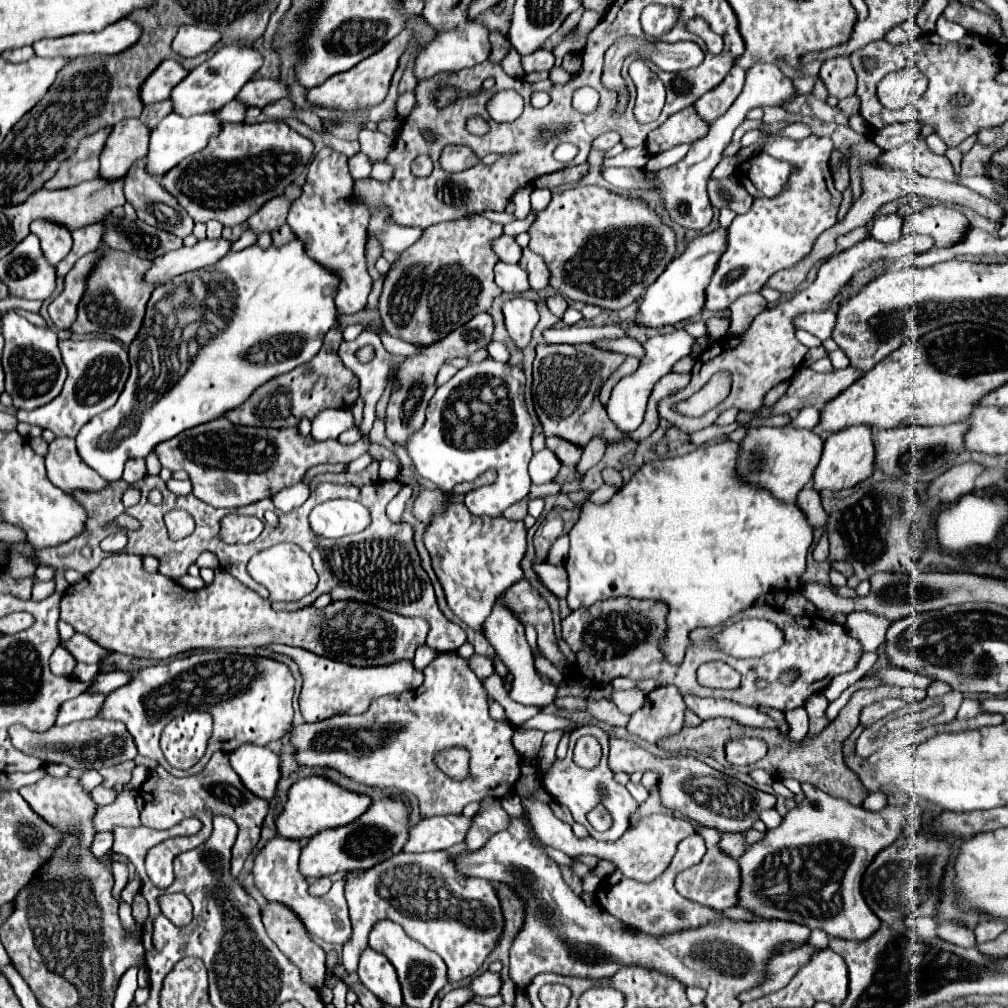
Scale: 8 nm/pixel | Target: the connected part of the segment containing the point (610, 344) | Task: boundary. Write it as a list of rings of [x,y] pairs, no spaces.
[[[616,339],[616,340],[598,340],[593,342],[594,345],[607,351],[618,351],[618,353],[626,353],[630,357],[636,357],[636,359],[642,359],[644,357],[644,347],[634,341],[634,339]]]

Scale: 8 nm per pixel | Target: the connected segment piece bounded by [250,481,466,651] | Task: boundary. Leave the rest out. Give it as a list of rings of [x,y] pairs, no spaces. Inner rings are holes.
[[[378,481],[378,485],[366,485],[362,489],[354,487],[354,485],[320,483],[302,507],[298,507],[290,513],[278,511],[278,517],[280,517],[278,527],[270,527],[268,523],[264,523],[264,531],[260,533],[260,537],[250,543],[252,555],[256,555],[272,545],[278,545],[278,543],[286,543],[286,541],[296,543],[302,549],[306,549],[308,555],[312,555],[314,569],[318,571],[318,577],[320,577],[318,587],[310,595],[306,595],[304,599],[300,599],[296,603],[274,603],[274,609],[276,611],[298,611],[298,609],[310,607],[322,593],[328,593],[332,597],[332,601],[352,599],[352,601],[372,603],[374,607],[380,607],[380,609],[386,609],[386,611],[392,611],[392,613],[398,613],[404,617],[424,617],[432,627],[428,633],[428,645],[438,651],[456,651],[462,643],[466,643],[466,631],[460,625],[448,621],[436,603],[432,581],[428,579],[426,571],[422,569],[422,561],[420,561],[420,555],[414,545],[414,527],[408,523],[392,523],[386,515],[386,505],[390,503],[390,499],[394,499],[398,495],[400,489],[402,489],[402,483],[398,483],[398,481]],[[328,499],[360,501],[362,505],[370,507],[372,525],[362,533],[346,535],[342,539],[322,539],[318,535],[312,535],[310,523],[308,523],[308,513],[318,503],[328,501]],[[336,551],[338,551],[338,573],[334,567]],[[360,559],[362,559],[362,569],[358,565],[354,565],[354,561],[358,563]]]

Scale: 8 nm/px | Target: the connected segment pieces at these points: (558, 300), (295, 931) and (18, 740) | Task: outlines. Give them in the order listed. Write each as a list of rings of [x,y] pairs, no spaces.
[[[554,295],[554,297],[548,297],[546,301],[548,301],[548,309],[550,309],[558,319],[562,319],[562,315],[564,315],[564,311],[566,311],[566,307],[568,307],[566,299],[564,299],[562,295]]]
[[[266,903],[262,909],[262,923],[278,949],[298,967],[300,979],[312,989],[322,987],[326,955],[322,947],[310,939],[308,931],[304,931],[304,923],[300,923],[300,919],[284,919],[282,903]]]
[[[100,717],[64,725],[64,727],[52,727],[44,735],[32,733],[26,727],[16,723],[10,727],[10,739],[12,739],[12,745],[24,753],[42,757],[48,763],[62,763],[62,757],[64,757],[64,763],[68,763],[70,767],[86,767],[86,769],[114,767],[124,761],[132,761],[138,755],[136,743],[132,735],[128,733],[128,729],[124,727],[124,723],[106,721]]]

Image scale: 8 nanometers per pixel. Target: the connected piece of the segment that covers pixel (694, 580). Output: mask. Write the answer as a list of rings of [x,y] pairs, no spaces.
[[[722,439],[718,443],[706,445],[706,447],[698,447],[682,457],[672,457],[672,459],[656,459],[650,461],[646,465],[642,465],[630,479],[630,483],[624,485],[624,489],[620,489],[608,503],[604,505],[596,505],[590,501],[582,503],[582,515],[578,519],[578,523],[572,527],[572,531],[568,533],[570,537],[570,555],[566,561],[566,569],[570,575],[570,591],[568,591],[568,605],[570,609],[580,609],[580,607],[590,607],[596,601],[604,601],[610,597],[636,597],[636,599],[660,599],[670,607],[668,613],[668,635],[662,639],[660,649],[664,657],[670,663],[680,663],[686,649],[686,631],[690,633],[696,627],[716,627],[724,621],[728,621],[730,617],[734,617],[736,613],[740,613],[742,609],[750,607],[752,603],[756,603],[764,593],[768,591],[792,591],[798,589],[800,585],[800,575],[806,571],[806,555],[808,549],[812,545],[812,533],[814,527],[808,523],[806,513],[796,505],[796,503],[784,503],[780,499],[776,499],[768,489],[762,487],[754,487],[746,481],[740,481],[738,473],[736,473],[736,463],[738,463],[738,447],[740,443],[730,441],[730,439]]]

